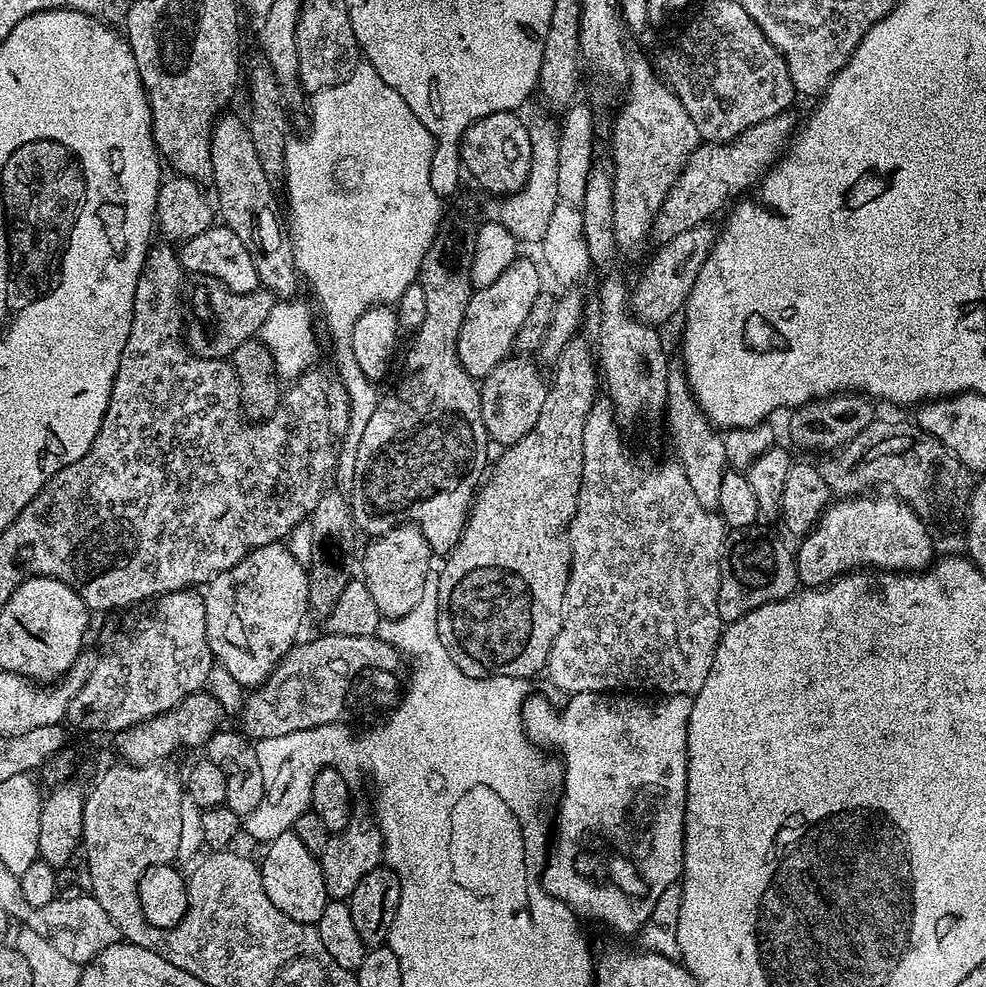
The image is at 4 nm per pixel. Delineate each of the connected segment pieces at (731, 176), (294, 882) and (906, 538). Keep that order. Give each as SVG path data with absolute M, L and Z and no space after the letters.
M791 111L783 112L773 120L764 120L746 129L740 136L727 142L704 142L692 151L692 156L680 171L680 177L666 194L652 223L652 232L657 245L670 242L682 230L711 221L712 215L723 206L733 201L739 194L745 193L759 181L760 177L776 163L785 151L798 128L798 120Z
M294 830L278 834L278 838L267 841L265 848L268 849L265 850L264 860L261 859L259 865L262 886L266 886L270 902L274 902L274 906L278 906L278 910L282 910L286 918L294 918L294 922L316 925L330 899L317 853L308 850Z
M861 494L858 496L845 496L836 498L829 503L828 507L820 513L820 519L817 520L815 528L799 541L800 545L795 545L794 555L796 558L796 578L804 588L823 588L826 584L831 584L837 576L843 576L853 570L891 570L894 572L910 572L913 570L923 570L933 563L932 556L932 536L928 533L929 525L921 520L909 504L905 504L903 500L899 500L897 496L884 494L885 496L876 496L880 494Z

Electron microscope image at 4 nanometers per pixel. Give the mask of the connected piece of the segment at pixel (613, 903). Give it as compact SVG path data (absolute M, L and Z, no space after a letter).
M577 692L567 697L568 705L559 712L544 696L529 695L524 702L522 718L524 732L541 749L553 748L562 758L563 783L560 796L560 821L554 824L554 843L546 857L542 873L544 889L568 905L577 917L585 921L597 920L616 932L636 932L652 919L652 911L662 898L662 890L677 883L684 874L684 811L686 810L686 778L688 777L688 727L690 726L691 696L660 696L645 698L640 694L613 694L611 692Z

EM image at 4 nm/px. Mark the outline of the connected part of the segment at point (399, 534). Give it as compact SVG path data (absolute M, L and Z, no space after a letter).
M407 523L371 539L368 544L362 556L362 573L360 573L360 576L368 591L370 591L370 596L373 598L381 617L393 620L408 614L411 610L414 610L415 604L419 603L419 599L422 598L423 587L426 584L426 574L432 570L430 562L434 559L434 554L429 543L426 542L426 538L419 527Z

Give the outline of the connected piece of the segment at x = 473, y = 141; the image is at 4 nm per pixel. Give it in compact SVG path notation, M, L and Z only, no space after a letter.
M499 112L478 118L478 122L471 124L460 139L460 162L467 175L469 172L486 191L494 192L499 198L507 198L513 192L522 191L532 169L532 133L529 125L524 125L523 118L516 112Z

